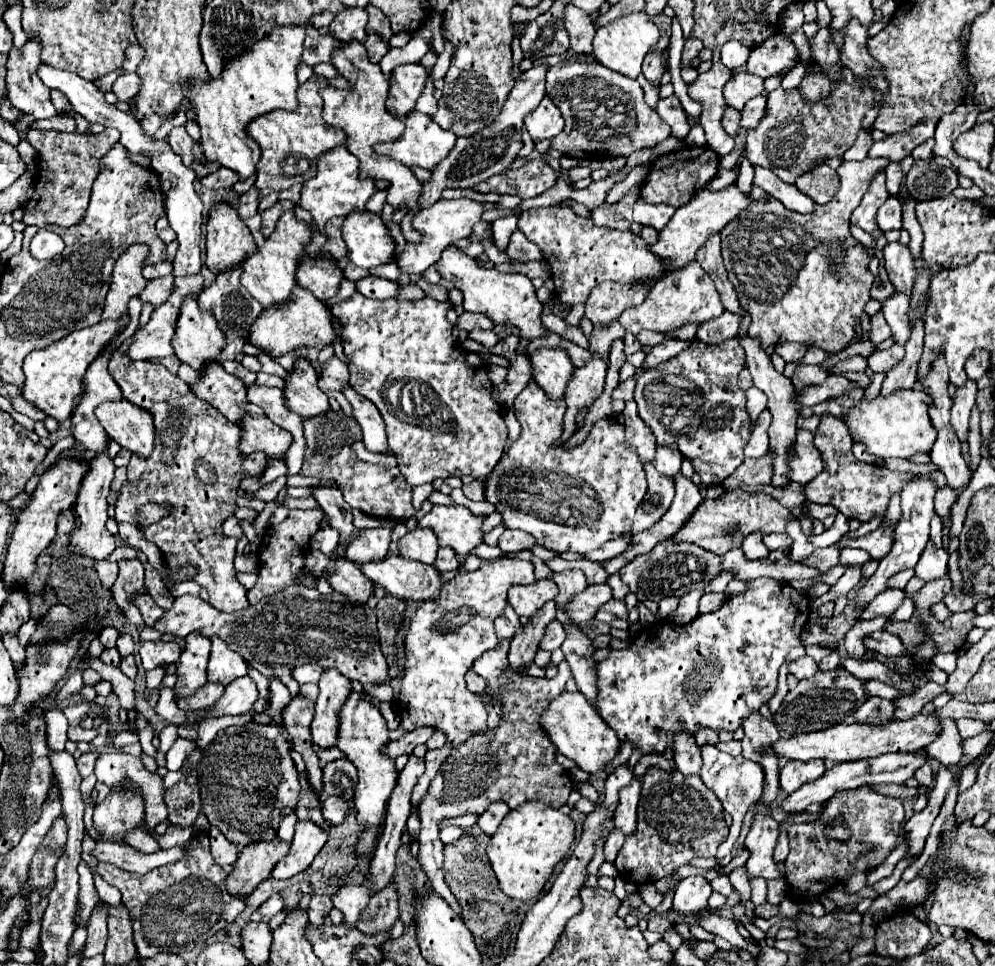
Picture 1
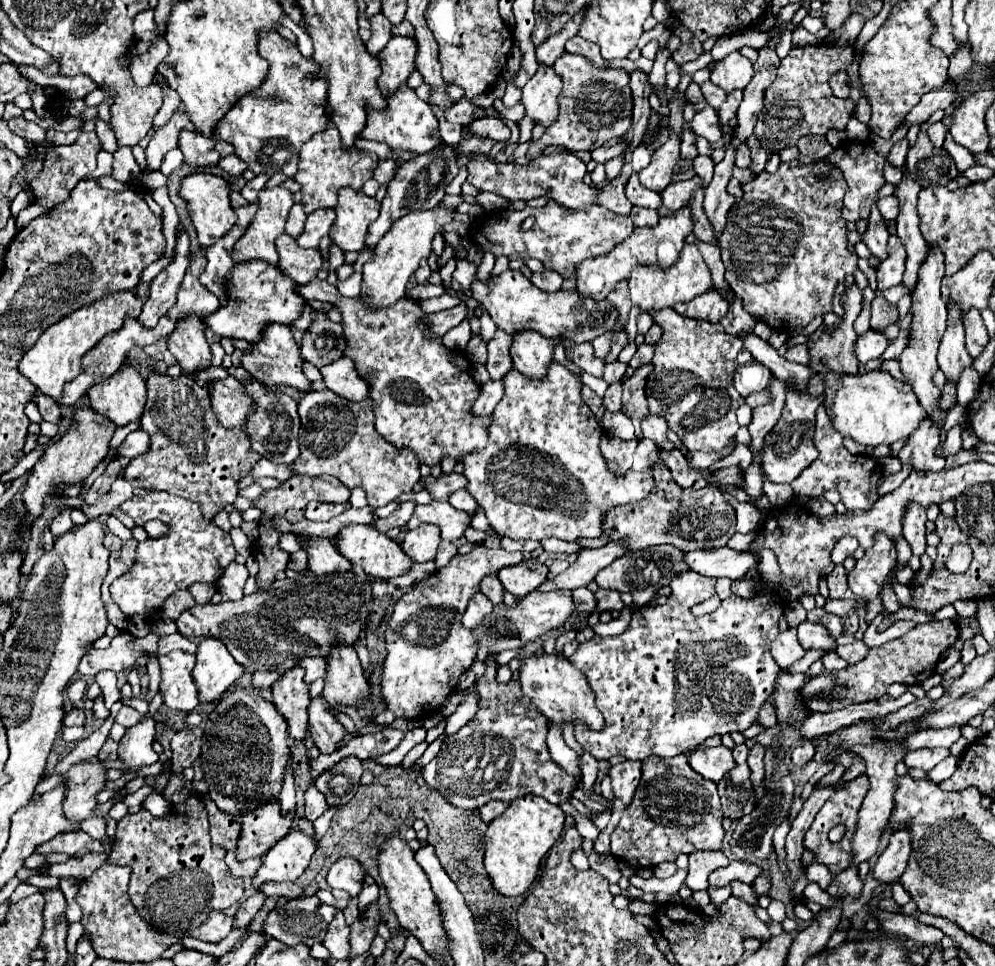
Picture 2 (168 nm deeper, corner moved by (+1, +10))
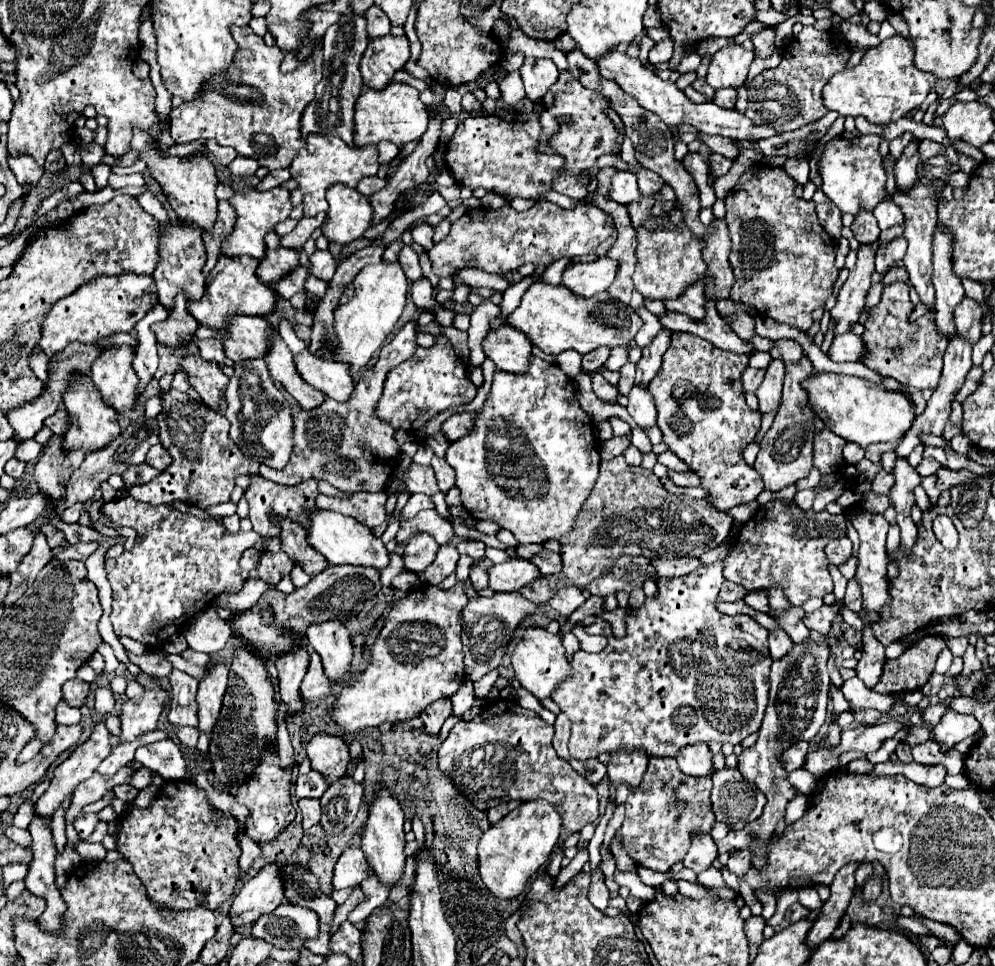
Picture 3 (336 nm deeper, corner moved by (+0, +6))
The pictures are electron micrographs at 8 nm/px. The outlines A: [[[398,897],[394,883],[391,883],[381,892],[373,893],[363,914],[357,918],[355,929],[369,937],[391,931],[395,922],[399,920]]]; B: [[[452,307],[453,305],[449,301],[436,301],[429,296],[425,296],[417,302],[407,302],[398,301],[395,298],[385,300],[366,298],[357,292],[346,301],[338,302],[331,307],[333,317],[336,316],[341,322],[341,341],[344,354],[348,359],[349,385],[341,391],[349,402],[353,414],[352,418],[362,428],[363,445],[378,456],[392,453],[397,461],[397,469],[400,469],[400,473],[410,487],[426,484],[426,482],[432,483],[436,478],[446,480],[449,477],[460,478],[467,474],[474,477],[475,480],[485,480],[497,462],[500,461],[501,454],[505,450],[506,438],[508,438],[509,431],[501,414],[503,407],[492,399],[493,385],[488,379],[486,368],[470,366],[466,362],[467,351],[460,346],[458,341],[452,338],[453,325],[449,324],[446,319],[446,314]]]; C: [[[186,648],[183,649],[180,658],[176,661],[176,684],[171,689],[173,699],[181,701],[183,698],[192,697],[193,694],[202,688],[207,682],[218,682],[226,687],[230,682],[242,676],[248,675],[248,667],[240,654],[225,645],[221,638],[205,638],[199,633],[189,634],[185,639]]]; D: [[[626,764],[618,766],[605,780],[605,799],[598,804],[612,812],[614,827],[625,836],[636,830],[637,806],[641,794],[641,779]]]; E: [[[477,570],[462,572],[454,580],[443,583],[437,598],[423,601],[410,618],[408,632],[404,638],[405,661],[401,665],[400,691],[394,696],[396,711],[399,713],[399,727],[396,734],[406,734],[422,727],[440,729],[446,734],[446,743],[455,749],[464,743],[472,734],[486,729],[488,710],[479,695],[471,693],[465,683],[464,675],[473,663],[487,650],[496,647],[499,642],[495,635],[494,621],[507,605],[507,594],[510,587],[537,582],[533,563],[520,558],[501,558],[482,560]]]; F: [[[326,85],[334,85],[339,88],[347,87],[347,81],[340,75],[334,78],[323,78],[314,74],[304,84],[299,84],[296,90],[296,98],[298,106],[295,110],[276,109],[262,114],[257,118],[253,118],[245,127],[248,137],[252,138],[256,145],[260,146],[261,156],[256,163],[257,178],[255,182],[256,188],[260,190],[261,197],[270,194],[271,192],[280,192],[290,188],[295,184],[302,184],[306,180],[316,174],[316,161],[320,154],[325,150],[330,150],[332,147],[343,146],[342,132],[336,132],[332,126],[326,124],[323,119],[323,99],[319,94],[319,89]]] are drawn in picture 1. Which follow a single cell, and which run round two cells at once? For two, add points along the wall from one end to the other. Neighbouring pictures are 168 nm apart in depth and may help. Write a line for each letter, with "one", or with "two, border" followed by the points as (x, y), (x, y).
A: one
B: two, border (348, 385), (363, 395), (379, 412), (383, 421), (384, 436), (389, 452)
C: two, border (210, 639), (205, 669), (207, 681)
D: two, border (635, 777), (617, 792), (617, 803), (612, 813)
E: one
F: one

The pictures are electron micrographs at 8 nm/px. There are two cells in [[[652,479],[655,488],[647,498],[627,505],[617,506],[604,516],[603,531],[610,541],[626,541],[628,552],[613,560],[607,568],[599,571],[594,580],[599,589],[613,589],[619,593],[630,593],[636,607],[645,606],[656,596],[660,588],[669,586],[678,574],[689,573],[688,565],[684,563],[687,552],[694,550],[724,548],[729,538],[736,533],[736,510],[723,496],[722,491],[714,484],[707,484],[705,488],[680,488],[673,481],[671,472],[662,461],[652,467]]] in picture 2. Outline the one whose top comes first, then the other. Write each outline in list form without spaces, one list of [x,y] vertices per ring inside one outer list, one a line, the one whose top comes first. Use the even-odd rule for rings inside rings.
[[[662,461],[652,467],[655,488],[647,498],[617,506],[604,516],[603,531],[610,541],[626,541],[628,551],[673,544],[685,553],[694,550],[724,548],[736,533],[736,510],[714,484],[705,488],[680,488]]]
[[[673,544],[657,545],[643,550],[628,551],[620,558],[613,560],[607,568],[599,571],[594,580],[599,589],[613,589],[619,593],[630,593],[636,607],[645,606],[656,596],[660,588],[669,586],[678,574],[689,573],[688,565],[684,563],[685,552]]]

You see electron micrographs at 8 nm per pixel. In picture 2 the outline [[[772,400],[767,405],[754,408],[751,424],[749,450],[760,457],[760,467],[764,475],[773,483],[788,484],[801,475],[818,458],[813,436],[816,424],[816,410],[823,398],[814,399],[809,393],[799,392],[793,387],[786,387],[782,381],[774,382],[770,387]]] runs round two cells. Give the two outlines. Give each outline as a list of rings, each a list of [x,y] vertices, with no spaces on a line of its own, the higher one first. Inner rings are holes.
[[[782,381],[774,382],[770,387],[772,400],[767,405],[754,408],[751,424],[748,426],[750,435],[749,450],[756,457],[762,457],[766,436],[777,425],[786,402],[786,385]]]
[[[786,387],[786,402],[777,422],[766,436],[763,455],[760,457],[760,467],[764,475],[773,483],[788,484],[801,475],[818,458],[813,436],[816,424],[816,410],[822,404],[823,398],[814,399],[809,393],[799,392],[793,387]]]

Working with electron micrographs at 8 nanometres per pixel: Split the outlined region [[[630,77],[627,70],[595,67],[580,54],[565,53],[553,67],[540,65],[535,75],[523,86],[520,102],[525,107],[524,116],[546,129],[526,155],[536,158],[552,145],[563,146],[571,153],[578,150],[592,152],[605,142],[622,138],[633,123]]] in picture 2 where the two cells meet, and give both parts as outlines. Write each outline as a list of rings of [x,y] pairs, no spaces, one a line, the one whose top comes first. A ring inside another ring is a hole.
[[[565,53],[553,64],[555,73],[562,80],[562,91],[559,96],[559,114],[551,126],[545,129],[545,133],[538,142],[533,143],[527,152],[530,158],[536,158],[549,146],[563,146],[571,153],[578,150],[592,152],[595,148],[603,146],[605,142],[622,138],[629,132],[633,123],[633,93],[630,86],[631,74],[627,70],[619,70],[607,67],[595,67],[595,64],[580,54]]]
[[[540,65],[522,89],[520,102],[525,107],[524,116],[544,128],[551,126],[559,114],[561,91],[562,80],[554,68]]]

